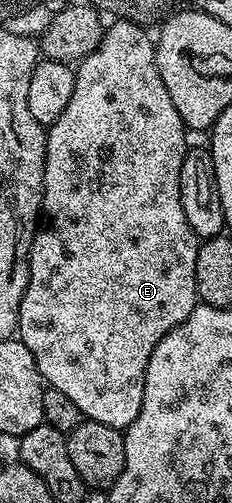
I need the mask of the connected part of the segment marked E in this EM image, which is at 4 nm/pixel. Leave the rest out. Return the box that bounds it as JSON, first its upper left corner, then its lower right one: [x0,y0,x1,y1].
[17,20,201,431]

